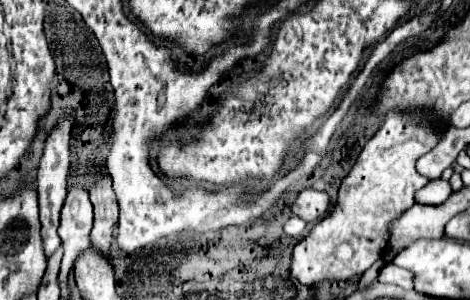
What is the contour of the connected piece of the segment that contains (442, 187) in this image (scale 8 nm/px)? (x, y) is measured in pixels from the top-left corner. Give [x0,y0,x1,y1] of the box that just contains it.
[415,179,453,203]

